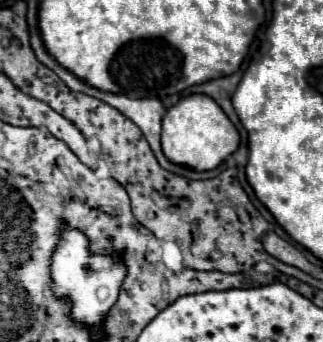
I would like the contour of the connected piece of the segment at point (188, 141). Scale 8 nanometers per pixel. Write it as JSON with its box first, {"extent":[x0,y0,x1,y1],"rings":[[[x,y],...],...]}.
{"extent":[162,95,240,171],"rings":[[[188,95],[172,105],[162,121],[162,149],[164,155],[178,165],[192,167],[196,171],[216,169],[228,155],[238,149],[240,135],[226,113],[208,95]]]}

